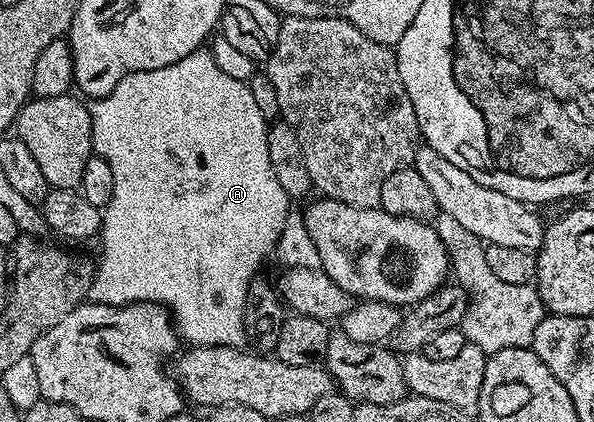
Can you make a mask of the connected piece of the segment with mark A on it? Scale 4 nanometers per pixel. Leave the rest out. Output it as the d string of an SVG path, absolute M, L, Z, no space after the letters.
M204 48L196 49L191 55L187 55L187 59L179 59L179 63L171 63L162 69L155 71L139 71L124 77L106 97L96 98L92 102L89 110L91 115L91 127L93 128L93 151L96 156L107 159L107 163L111 163L111 176L115 179L115 191L111 191L111 203L106 205L103 210L103 220L101 223L101 232L99 234L99 242L101 241L101 265L99 261L99 268L96 270L93 278L93 285L89 289L89 297L92 298L96 304L99 305L125 305L132 304L135 301L152 301L160 303L169 310L172 314L174 326L182 338L185 337L193 347L200 347L203 345L232 345L234 347L241 347L246 344L247 338L245 336L245 324L243 323L243 315L245 314L245 300L247 299L247 287L249 282L253 280L255 274L258 272L257 267L264 261L265 256L272 254L276 250L279 243L279 235L283 235L283 223L287 223L291 212L291 199L287 195L287 191L283 191L279 179L275 179L275 171L271 167L271 155L267 155L267 135L269 134L269 125L265 120L263 111L259 111L259 106L255 104L255 99L251 95L248 84L239 79L233 79L226 72L221 71L216 66L215 59L209 51Z

